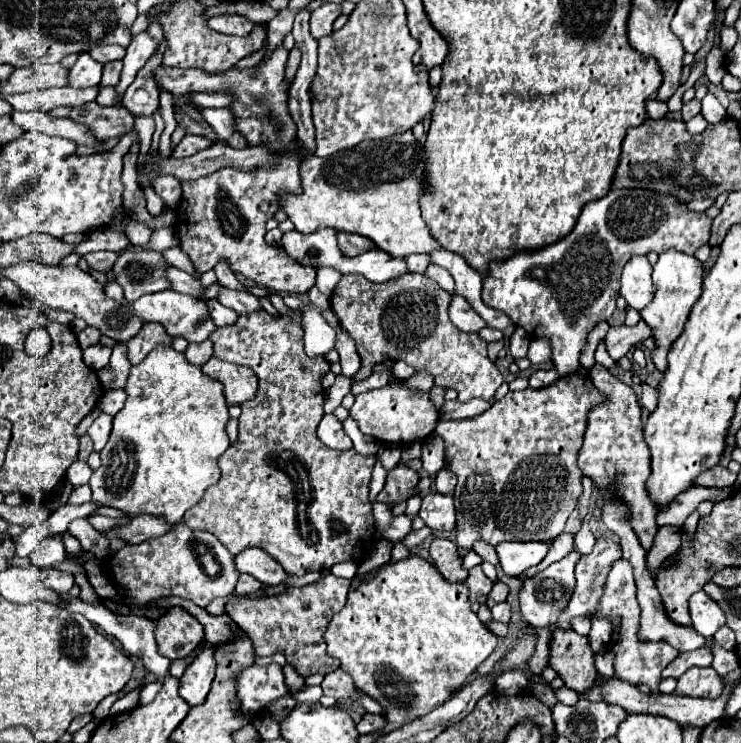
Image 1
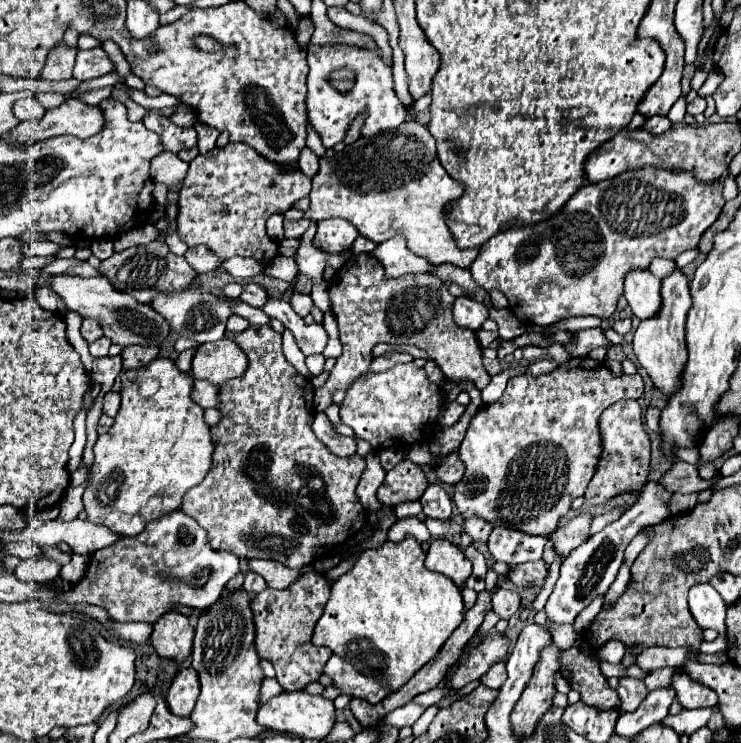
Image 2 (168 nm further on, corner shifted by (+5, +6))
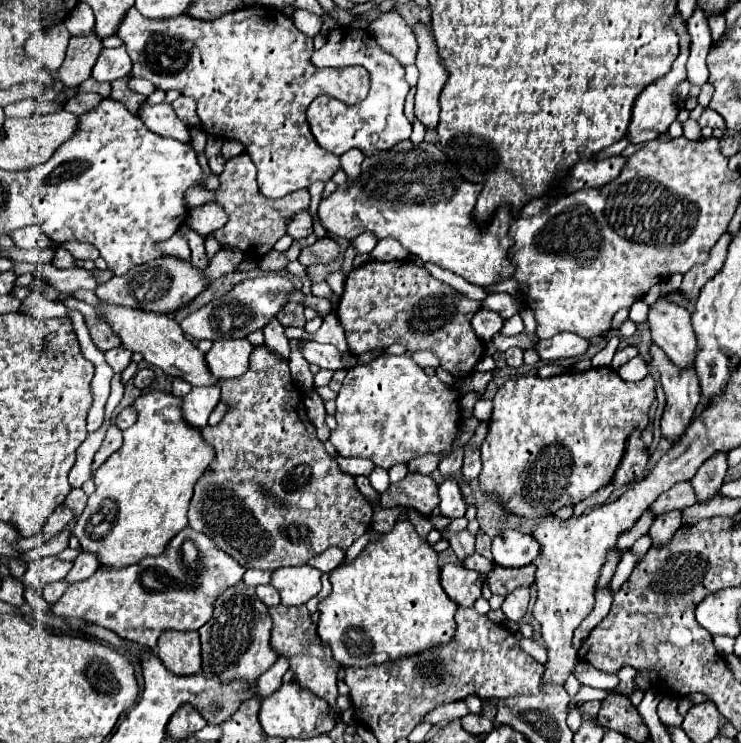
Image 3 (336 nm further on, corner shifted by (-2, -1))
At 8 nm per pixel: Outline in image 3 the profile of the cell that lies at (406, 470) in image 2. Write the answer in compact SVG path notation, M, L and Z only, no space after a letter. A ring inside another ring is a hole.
M410 473L400 483L394 483L380 495L382 507L412 507L422 515L430 515L438 507L438 485L432 477Z

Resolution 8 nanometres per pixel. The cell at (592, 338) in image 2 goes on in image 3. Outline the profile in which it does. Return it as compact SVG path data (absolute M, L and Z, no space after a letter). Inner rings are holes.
M560 333L560 335L554 335L552 339L540 341L536 347L536 353L540 355L542 361L550 363L550 361L562 361L568 357L580 359L586 347L588 347L586 339L580 339L578 335L572 335L572 333Z

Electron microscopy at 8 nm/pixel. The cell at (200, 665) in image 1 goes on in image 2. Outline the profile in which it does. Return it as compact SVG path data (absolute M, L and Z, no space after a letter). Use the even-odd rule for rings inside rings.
M193 666L183 668L175 674L169 694L167 694L167 704L173 708L177 716L189 716L193 712L193 706L199 698L201 684L199 684L199 674L195 672Z

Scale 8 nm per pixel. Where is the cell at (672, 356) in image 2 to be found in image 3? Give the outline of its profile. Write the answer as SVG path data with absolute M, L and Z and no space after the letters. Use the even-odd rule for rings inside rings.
M652 345L650 355L652 355L652 365L660 371L660 381L668 399L660 425L662 437L672 443L678 443L686 433L694 417L696 405L700 401L700 383L692 367L678 371L678 367L670 359L666 359L660 347Z

